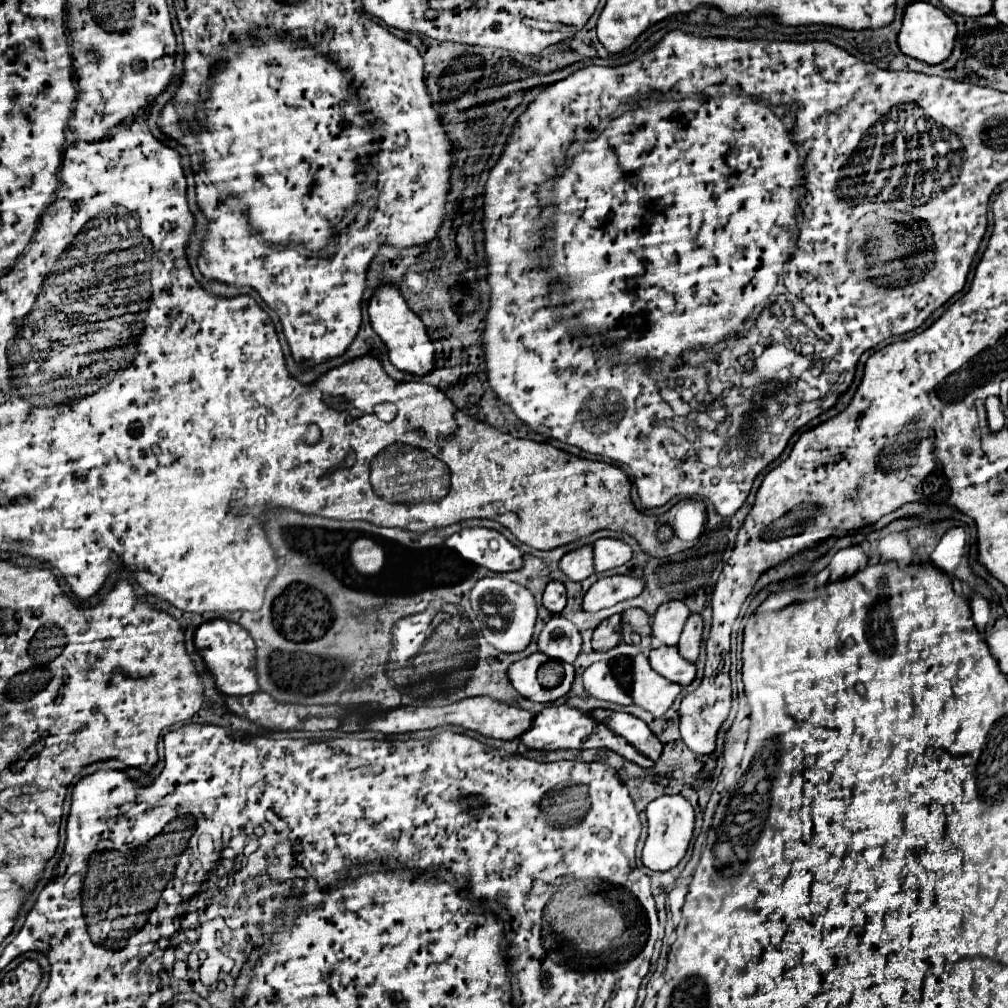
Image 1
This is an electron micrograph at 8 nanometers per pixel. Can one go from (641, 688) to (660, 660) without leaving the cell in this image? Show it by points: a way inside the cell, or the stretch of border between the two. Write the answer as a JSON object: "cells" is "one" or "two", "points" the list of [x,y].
{"cells":"two","points":[[648,655],[650,665],[656,673],[663,675],[670,681],[679,683],[683,688]]}

